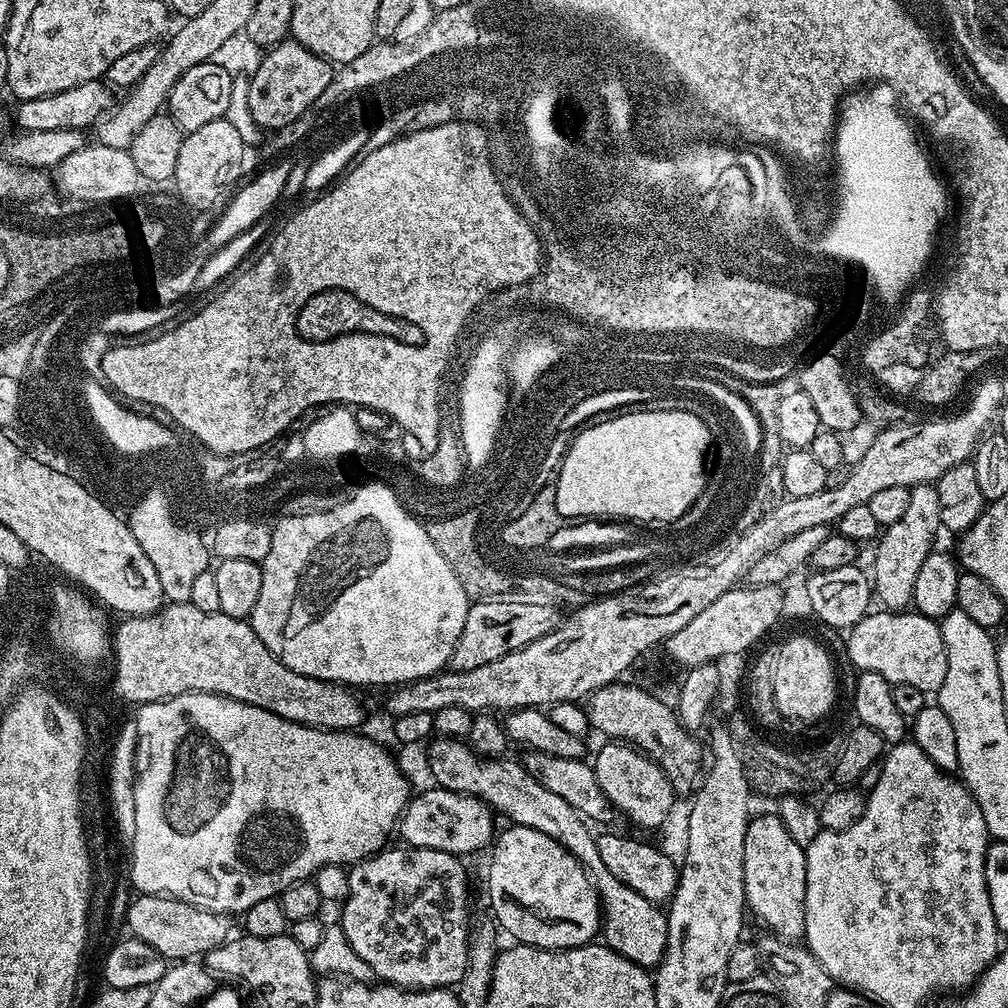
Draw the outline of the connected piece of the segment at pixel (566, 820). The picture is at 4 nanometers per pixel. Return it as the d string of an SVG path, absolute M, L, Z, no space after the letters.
M436 738L427 748L428 772L436 779L433 781L439 787L451 792L463 792L465 796L477 796L479 800L485 800L488 807L501 817L504 815L508 822L538 830L554 838L554 842L574 854L574 858L578 858L578 862L591 876L592 884L600 895L603 943L622 954L622 958L643 968L652 970L659 965L668 941L668 917L665 909L642 898L642 894L630 890L626 882L618 882L618 878L614 878L614 874L606 870L602 857L598 855L597 833L588 829L589 821L578 810L574 810L570 802L558 798L558 794L553 794L551 790L546 790L542 782L535 780L525 770L519 759L485 758L473 750L471 743L460 738Z

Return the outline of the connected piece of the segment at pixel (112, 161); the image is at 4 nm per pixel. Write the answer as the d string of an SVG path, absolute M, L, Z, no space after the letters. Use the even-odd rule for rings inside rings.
M88 142L84 149L70 154L54 168L55 191L68 200L81 200L79 203L84 206L99 205L99 200L124 200L134 195L140 184L142 177L138 166L134 166L129 149L102 146L95 142Z

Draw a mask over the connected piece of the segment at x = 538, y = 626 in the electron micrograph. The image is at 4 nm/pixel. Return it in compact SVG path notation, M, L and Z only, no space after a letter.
M489 598L469 603L466 626L462 626L462 634L454 646L450 661L451 671L486 666L486 662L495 662L497 658L502 658L502 654L530 646L530 642L550 634L561 624L562 616L552 609L555 607L551 603L531 604L530 601L528 598Z

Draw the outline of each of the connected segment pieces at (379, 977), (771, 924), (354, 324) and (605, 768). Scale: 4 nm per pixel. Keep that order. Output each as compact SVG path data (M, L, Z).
M387 847L383 852L376 853L375 856L368 856L360 863L351 865L348 873L349 892L348 896L342 901L344 909L340 912L338 923L350 946L363 962L373 970L377 981L385 984L394 984L397 988L410 988L419 990L422 988L447 988L459 985L460 980L466 974L468 965L468 941L470 939L470 919L468 920L468 872L463 868L461 857L451 856L442 850L430 850L429 848L400 848Z
M779 814L753 815L749 819L744 851L744 903L771 935L789 942L799 941L806 926L805 851L805 845L790 838L790 830L786 830Z
M331 288L330 290L319 291L312 295L302 306L302 310L296 314L296 332L306 341L320 343L330 341L335 337L342 337L348 333L378 334L388 338L394 338L403 345L416 344L424 339L420 326L412 322L398 318L394 315L383 314L382 311L374 310L360 298L355 298L346 290Z
M604 742L600 753L594 759L598 786L602 794L612 803L613 809L628 820L633 820L640 828L658 830L666 819L672 804L678 796L672 793L674 785L662 766L655 764L631 744L623 742Z

